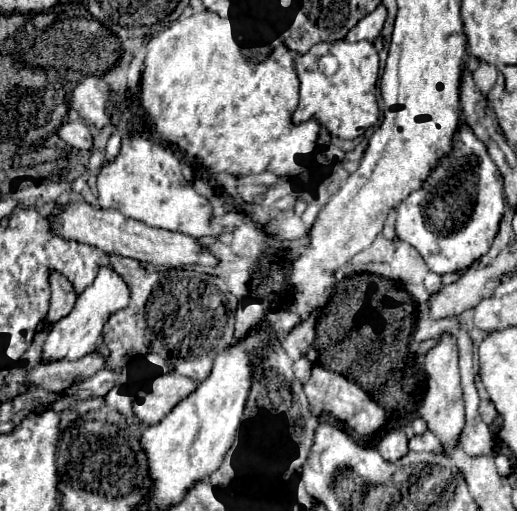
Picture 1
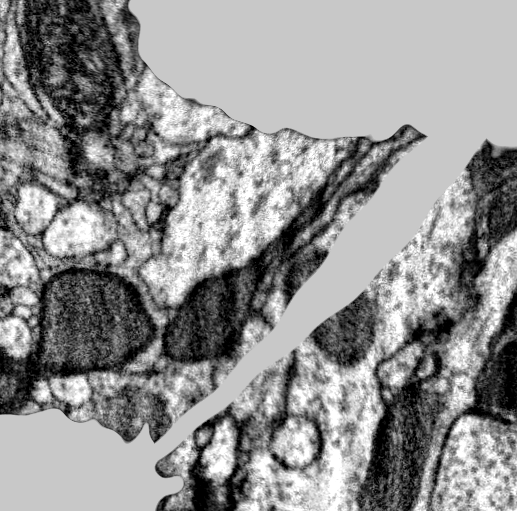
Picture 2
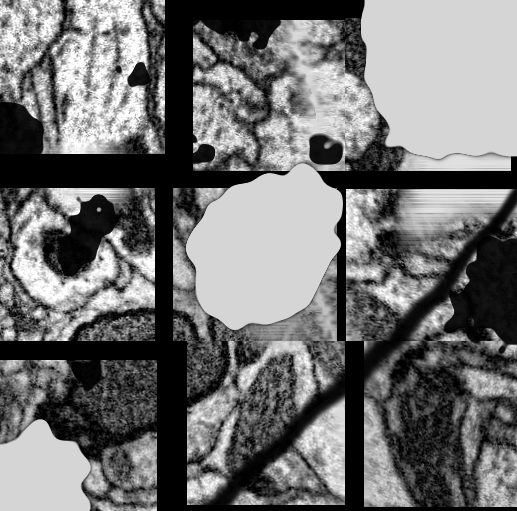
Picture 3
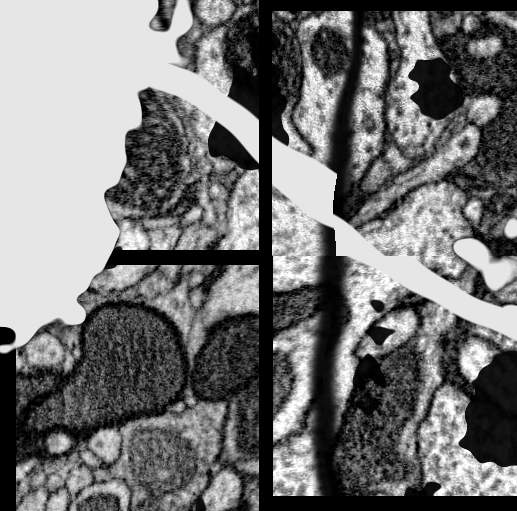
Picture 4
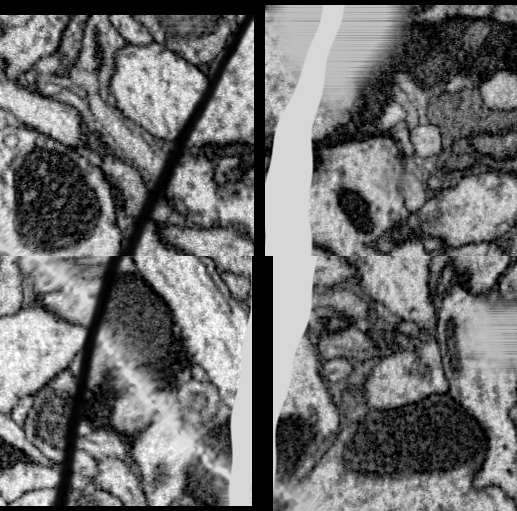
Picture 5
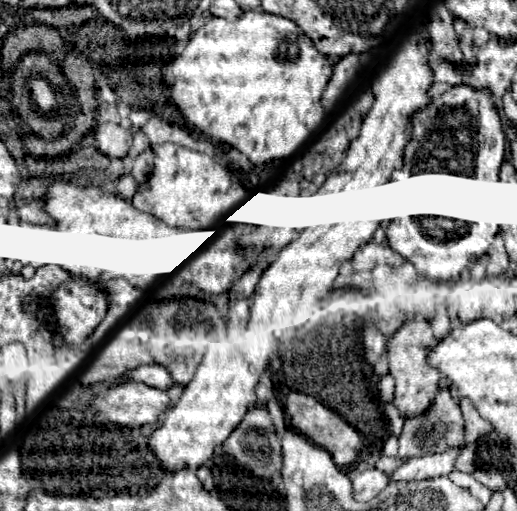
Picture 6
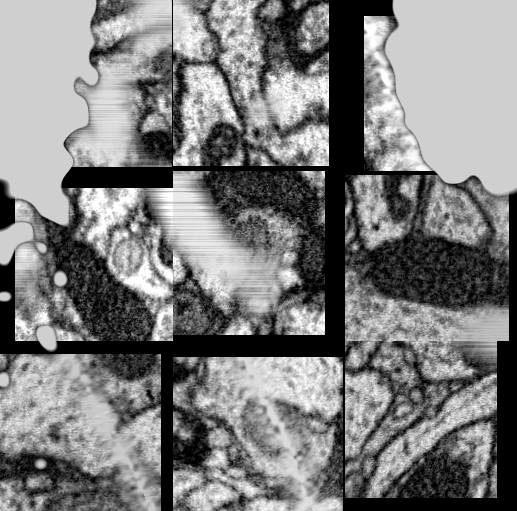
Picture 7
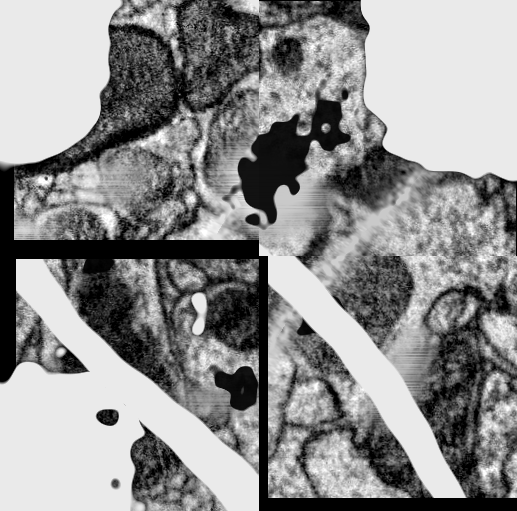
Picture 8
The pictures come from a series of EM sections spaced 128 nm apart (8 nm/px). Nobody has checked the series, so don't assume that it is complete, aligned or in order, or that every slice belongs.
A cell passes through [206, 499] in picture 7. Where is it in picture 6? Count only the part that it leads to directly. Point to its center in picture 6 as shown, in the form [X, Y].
[441, 465]

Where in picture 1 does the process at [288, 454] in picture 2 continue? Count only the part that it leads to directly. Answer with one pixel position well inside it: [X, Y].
[154, 399]

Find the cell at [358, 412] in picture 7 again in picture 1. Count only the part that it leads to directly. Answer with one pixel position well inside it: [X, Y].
[344, 102]

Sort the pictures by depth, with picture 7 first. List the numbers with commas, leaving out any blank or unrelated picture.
7, 5, 6, 1, 3, 8, 4, 2

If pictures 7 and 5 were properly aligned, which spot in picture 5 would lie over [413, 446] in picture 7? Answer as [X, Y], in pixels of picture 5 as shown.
[73, 133]

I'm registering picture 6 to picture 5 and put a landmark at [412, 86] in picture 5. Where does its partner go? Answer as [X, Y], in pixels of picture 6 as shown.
[132, 84]

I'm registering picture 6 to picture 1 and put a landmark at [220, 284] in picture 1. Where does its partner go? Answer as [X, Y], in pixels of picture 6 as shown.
[216, 296]

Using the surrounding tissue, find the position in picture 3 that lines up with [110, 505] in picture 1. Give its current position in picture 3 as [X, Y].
[409, 495]

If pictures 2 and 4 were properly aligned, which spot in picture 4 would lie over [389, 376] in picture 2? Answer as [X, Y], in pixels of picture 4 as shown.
[352, 351]

